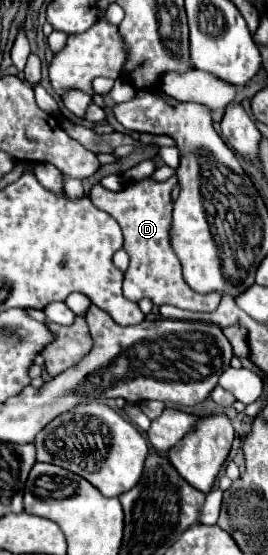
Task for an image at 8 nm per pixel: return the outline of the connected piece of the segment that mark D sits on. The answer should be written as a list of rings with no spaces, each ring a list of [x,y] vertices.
[[[151,176],[129,182],[119,192],[111,192],[101,184],[93,184],[89,198],[91,202],[105,210],[115,212],[119,226],[125,236],[125,252],[131,256],[131,266],[125,272],[123,280],[123,296],[131,302],[139,302],[141,298],[151,298],[153,304],[163,306],[171,304],[183,310],[193,312],[213,312],[219,304],[219,294],[197,294],[193,292],[181,276],[181,264],[171,246],[171,222],[173,222],[173,206],[171,206],[171,190],[175,188],[177,178],[171,176],[165,182],[157,182]]]

